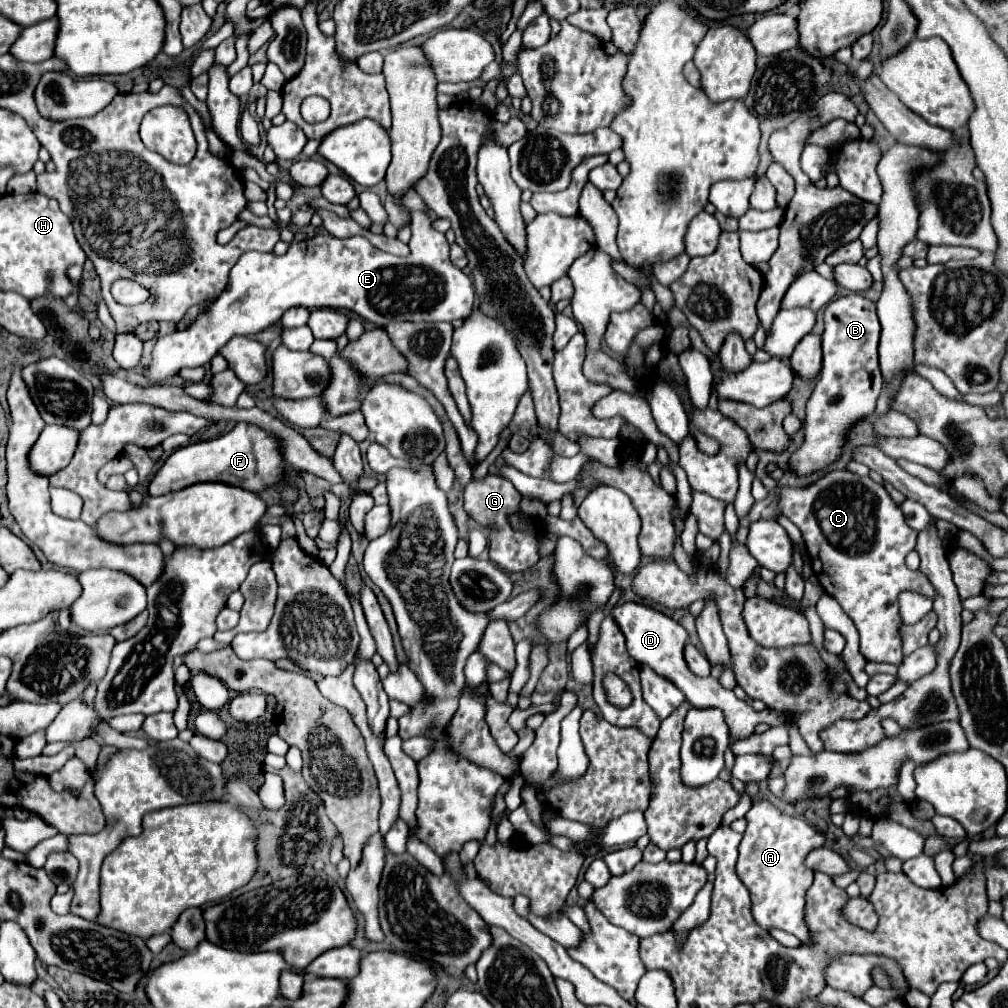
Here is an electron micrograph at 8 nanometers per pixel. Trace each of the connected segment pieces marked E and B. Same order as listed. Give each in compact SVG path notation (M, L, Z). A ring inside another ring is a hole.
M410 211L412 239L408 243L410 255L396 257L372 247L364 237L336 239L332 235L314 235L302 241L290 243L288 251L280 257L272 253L244 253L230 271L230 281L222 295L212 303L208 311L202 311L196 321L184 329L168 335L158 335L152 351L150 365L144 369L144 377L150 383L162 383L166 377L176 377L184 367L198 367L210 363L210 359L236 335L256 335L280 321L290 307L332 307L350 309L378 327L386 327L390 321L456 321L466 319L474 307L474 287L462 269L454 267L448 257L448 241L444 233L432 229L430 219L422 211Z
M846 295L834 299L826 307L824 325L824 361L816 389L806 405L804 443L788 461L790 469L798 475L808 475L838 459L848 427L854 425L860 417L866 417L874 411L882 387L882 371L878 365L880 323L876 305L862 295Z

